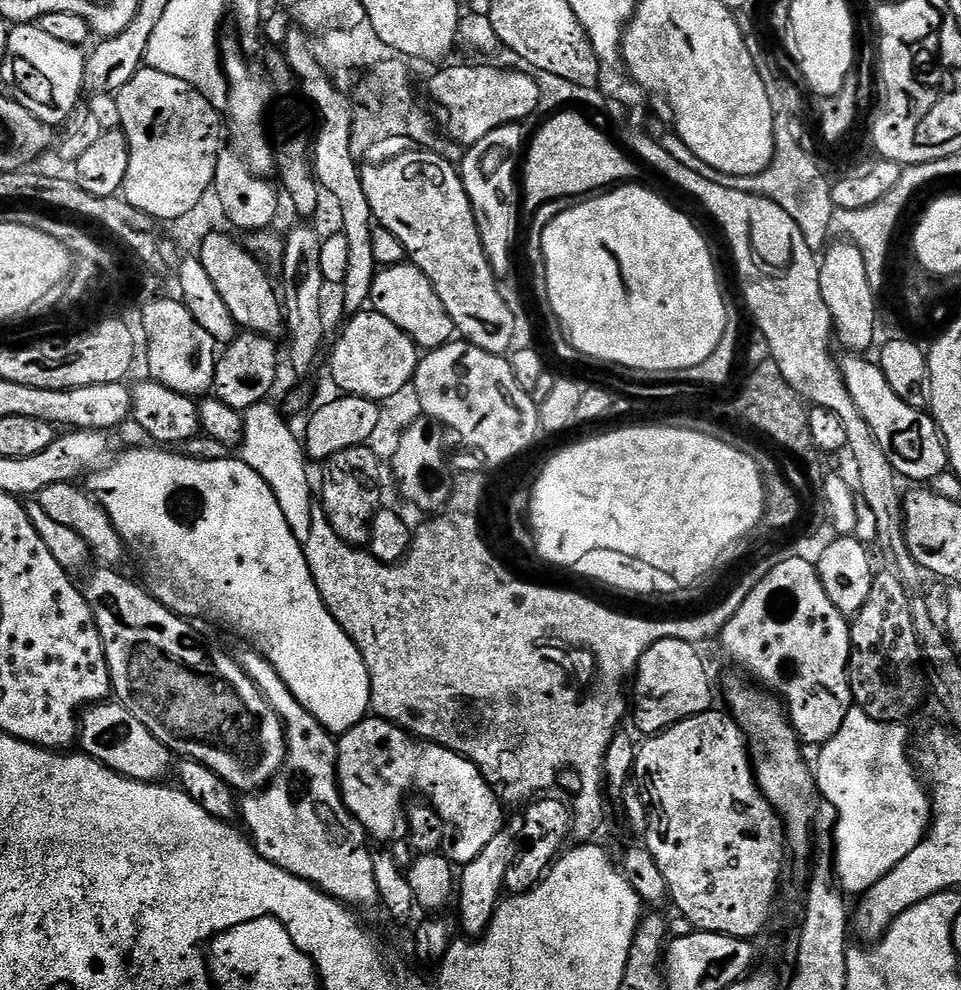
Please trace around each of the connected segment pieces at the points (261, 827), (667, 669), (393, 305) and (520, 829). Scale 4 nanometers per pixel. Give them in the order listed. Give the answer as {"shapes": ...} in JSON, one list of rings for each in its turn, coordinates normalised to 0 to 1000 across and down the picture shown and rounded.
{"shapes":[[[[254,657],[248,663],[250,676],[268,693],[268,697],[281,709],[281,713],[289,721],[289,725],[296,733],[296,746],[298,759],[296,772],[291,781],[279,791],[278,796],[271,797],[255,803],[249,809],[248,820],[254,824],[253,835],[260,845],[266,861],[277,871],[314,887],[318,891],[328,893],[335,898],[340,905],[345,905],[359,915],[371,915],[370,913],[383,913],[392,908],[391,892],[389,891],[389,871],[387,870],[388,858],[383,858],[385,845],[379,835],[364,822],[364,818],[358,813],[358,806],[350,790],[350,747],[347,740],[340,739],[337,734],[302,701],[302,693],[289,685],[289,677],[281,673],[277,664],[265,657]]],[[[701,644],[681,648],[661,668],[662,692],[658,695],[658,727],[669,741],[691,738],[707,727],[738,718],[741,711],[741,691],[733,676],[729,656]]],[[[428,265],[406,267],[392,274],[385,307],[393,317],[406,321],[414,333],[421,335],[433,346],[434,353],[458,352],[471,346],[476,338],[472,325],[468,317],[464,317],[464,309],[460,309],[460,301],[456,301],[447,281],[443,281],[443,277],[439,277],[439,273]]],[[[532,823],[528,831],[521,835],[519,842],[510,848],[509,854],[504,856],[504,859],[489,872],[480,876],[475,896],[475,912],[477,911],[477,927],[475,926],[475,929],[478,940],[480,937],[484,941],[480,941],[484,946],[497,947],[508,937],[516,914],[520,910],[527,879],[540,864],[539,846],[541,844],[542,847],[546,836],[542,823],[541,825]]]]}

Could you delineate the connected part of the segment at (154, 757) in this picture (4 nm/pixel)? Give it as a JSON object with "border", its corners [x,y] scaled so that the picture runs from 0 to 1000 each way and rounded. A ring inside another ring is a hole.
{"border":[[[124,709],[93,711],[82,720],[81,756],[86,763],[110,773],[116,780],[122,780],[125,784],[133,784],[137,788],[147,788],[153,792],[170,789],[172,787],[170,784],[174,780],[176,783],[181,772],[180,761],[176,760],[172,752],[164,749],[164,745],[160,745],[160,741],[156,741],[156,737],[152,737],[152,733],[148,733],[148,729],[144,729],[144,725],[139,725],[139,721],[135,721],[135,717],[131,717],[131,713],[127,713]]]}

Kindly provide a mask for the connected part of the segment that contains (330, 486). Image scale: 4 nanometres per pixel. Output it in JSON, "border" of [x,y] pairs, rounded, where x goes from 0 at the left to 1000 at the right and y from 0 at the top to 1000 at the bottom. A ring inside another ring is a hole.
{"border":[[[382,448],[364,451],[360,455],[352,455],[336,470],[337,498],[332,508],[337,514],[343,531],[356,543],[356,547],[367,552],[379,552],[387,543],[387,524],[396,512],[395,506],[395,474],[398,468]]]}

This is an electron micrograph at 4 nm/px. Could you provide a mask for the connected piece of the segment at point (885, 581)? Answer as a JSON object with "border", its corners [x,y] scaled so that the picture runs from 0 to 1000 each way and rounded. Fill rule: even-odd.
{"border":[[[916,577],[908,583],[906,600],[899,612],[890,619],[884,630],[888,658],[883,667],[883,691],[888,710],[909,727],[920,729],[939,729],[951,720],[959,711],[961,701],[966,699],[964,683],[959,681],[960,660],[951,636],[950,621],[947,619],[947,604],[942,593],[930,578]]]}

